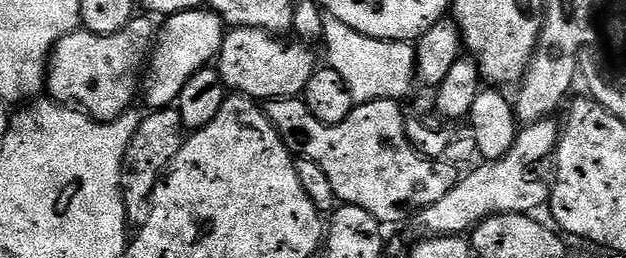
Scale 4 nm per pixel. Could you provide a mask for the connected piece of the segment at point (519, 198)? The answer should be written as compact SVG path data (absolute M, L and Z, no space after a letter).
M549 118L525 123L516 133L516 140L501 160L481 163L481 168L473 170L469 176L461 175L450 194L438 198L429 208L419 209L420 224L428 236L464 236L471 233L476 225L487 216L497 216L500 212L535 213L549 203L550 188L547 183L532 180L532 167L551 157L556 151L562 131L559 123Z

